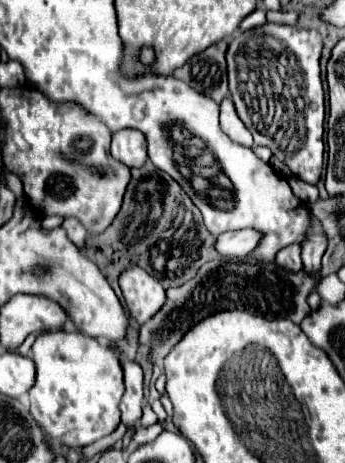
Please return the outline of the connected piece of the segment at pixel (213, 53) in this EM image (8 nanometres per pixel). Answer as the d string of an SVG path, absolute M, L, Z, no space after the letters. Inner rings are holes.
M219 42L201 54L193 56L185 66L173 72L175 78L189 86L195 86L205 96L221 102L227 96L227 72L225 72L225 50L227 42Z

